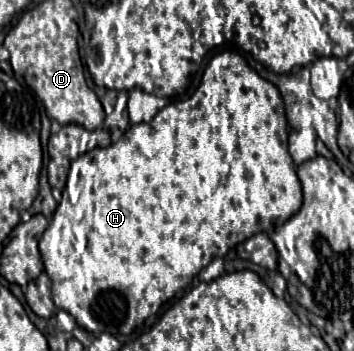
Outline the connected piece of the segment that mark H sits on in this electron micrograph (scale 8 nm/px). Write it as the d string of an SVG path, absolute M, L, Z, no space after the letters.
M234 51L218 53L206 67L200 87L186 101L170 103L150 123L132 125L120 141L92 149L72 161L62 198L54 217L40 237L38 249L41 259L52 279L52 299L58 309L68 311L76 323L90 333L112 333L112 335L130 335L138 325L142 325L150 315L176 295L176 291L186 289L194 275L198 275L214 257L224 257L232 247L244 243L254 233L267 232L270 226L284 223L294 215L302 205L302 187L296 177L296 165L288 153L288 121L284 115L284 101L280 91L262 79L248 63Z

